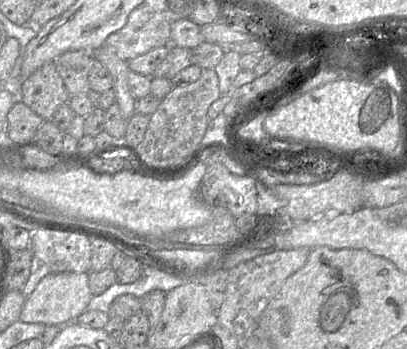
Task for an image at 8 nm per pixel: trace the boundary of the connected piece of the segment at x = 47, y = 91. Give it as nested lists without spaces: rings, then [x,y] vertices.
[[[54,62],[42,65],[20,87],[20,101],[44,120],[51,120],[56,109],[68,103],[69,99]]]

